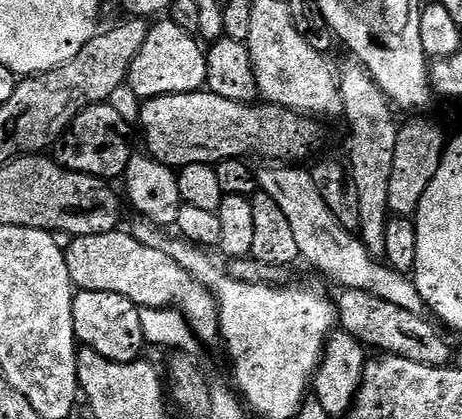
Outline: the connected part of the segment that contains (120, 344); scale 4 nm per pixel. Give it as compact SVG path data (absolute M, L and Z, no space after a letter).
M76 291L73 302L75 339L82 347L92 348L109 362L132 364L145 351L139 310L139 305L129 298L121 298L121 294Z

